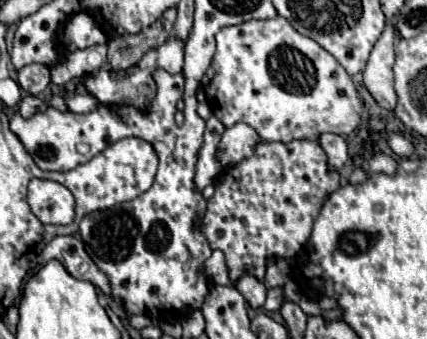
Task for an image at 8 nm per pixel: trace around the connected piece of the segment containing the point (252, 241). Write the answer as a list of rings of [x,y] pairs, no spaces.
[[[291,141],[291,151],[285,143],[259,143],[253,157],[243,159],[239,165],[229,167],[227,171],[221,171],[219,185],[215,187],[215,195],[207,201],[203,233],[211,249],[221,249],[225,253],[233,281],[237,281],[243,269],[251,269],[257,279],[263,279],[265,267],[273,257],[293,259],[303,249],[311,235],[313,221],[323,207],[325,195],[339,189],[339,173],[329,173],[327,155],[317,141]]]

